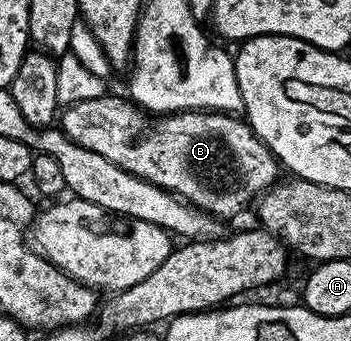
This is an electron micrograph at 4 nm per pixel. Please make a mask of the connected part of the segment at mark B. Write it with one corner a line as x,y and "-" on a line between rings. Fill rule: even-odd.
104,95
66,105
59,117
59,128
75,143
79,143
79,147
87,147
95,151
95,155
111,159
111,163
123,167
123,171
134,173
144,181
150,181
160,189
174,193
182,201
218,219
239,216
241,209
247,208
249,204
250,208
261,194
277,184
277,157
263,143
263,139
255,135
249,122
240,116
231,113
190,111
156,117
139,111
132,100
122,97

